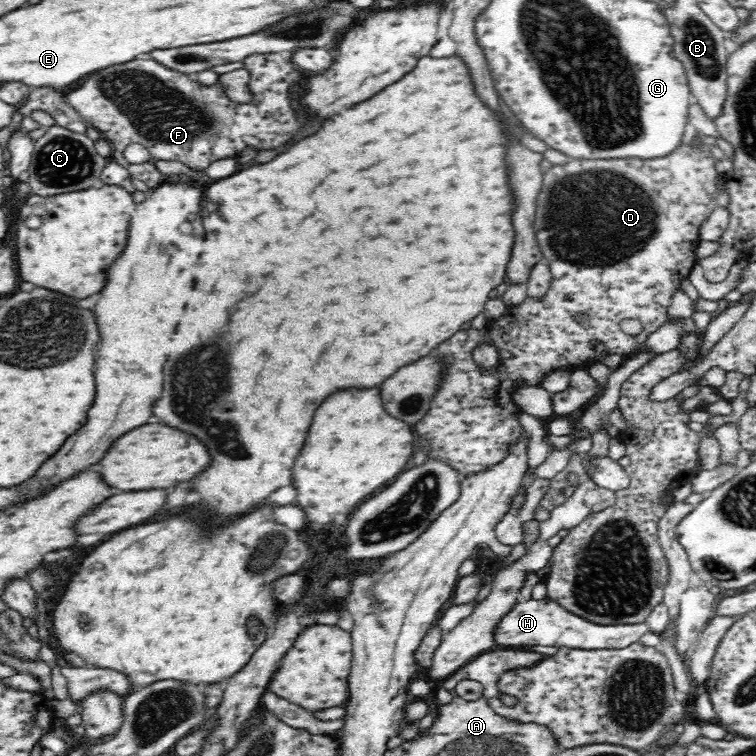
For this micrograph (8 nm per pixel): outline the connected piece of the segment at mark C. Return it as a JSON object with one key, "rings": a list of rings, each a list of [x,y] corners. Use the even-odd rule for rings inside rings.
{"rings":[[[55,124],[45,128],[44,134],[33,141],[33,158],[24,180],[30,185],[30,194],[38,196],[54,196],[90,186],[104,186],[101,174],[108,162],[109,158],[96,152],[95,141],[85,132],[77,133]]]}

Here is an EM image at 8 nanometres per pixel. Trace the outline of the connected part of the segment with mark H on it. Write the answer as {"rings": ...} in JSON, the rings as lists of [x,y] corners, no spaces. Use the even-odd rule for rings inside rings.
{"rings":[[[545,597],[540,600],[531,598],[523,602],[516,601],[516,604],[497,620],[493,628],[492,640],[493,644],[505,647],[560,646],[586,650],[621,649],[636,643],[650,631],[650,625],[646,621],[638,624],[602,626],[568,612],[557,602]]]}

